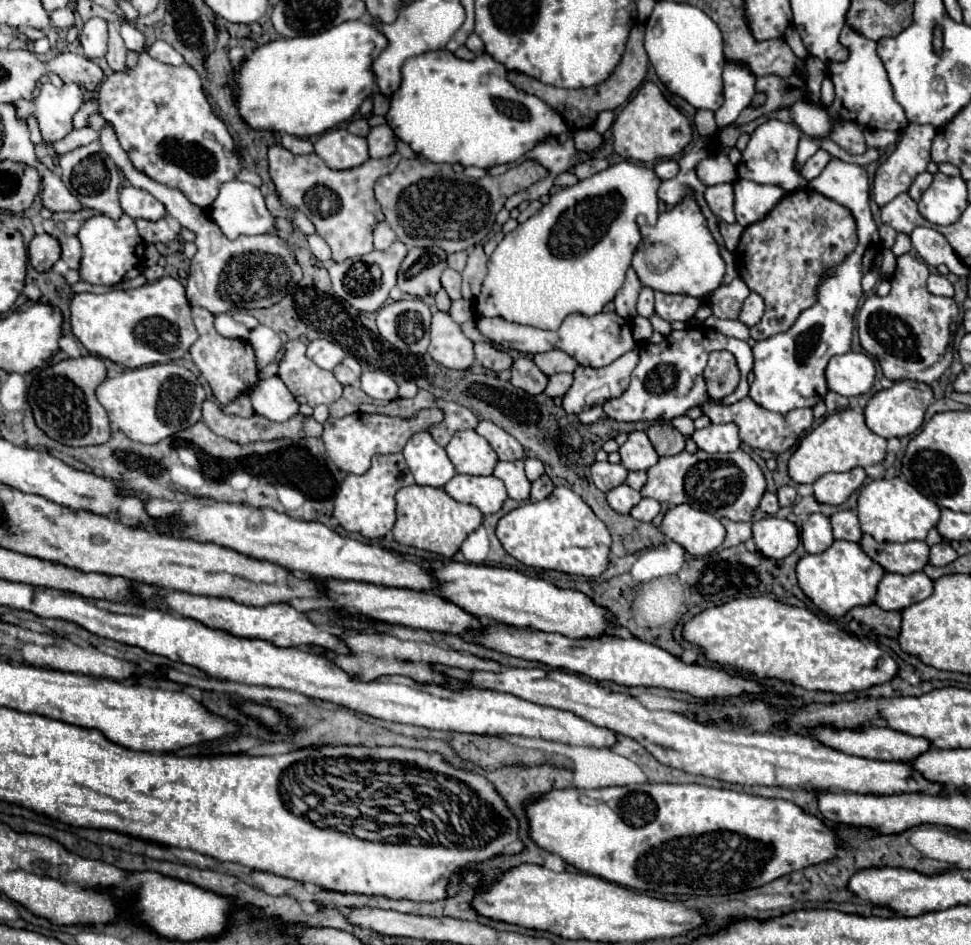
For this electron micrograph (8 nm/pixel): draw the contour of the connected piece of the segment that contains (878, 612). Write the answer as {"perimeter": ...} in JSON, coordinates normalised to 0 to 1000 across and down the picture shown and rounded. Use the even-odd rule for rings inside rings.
{"perimeter":[[[893,640],[893,642],[876,644],[876,651],[881,657],[897,663],[905,672],[920,674],[920,676],[926,674],[928,649],[924,649],[924,647],[909,647],[903,640]]]}

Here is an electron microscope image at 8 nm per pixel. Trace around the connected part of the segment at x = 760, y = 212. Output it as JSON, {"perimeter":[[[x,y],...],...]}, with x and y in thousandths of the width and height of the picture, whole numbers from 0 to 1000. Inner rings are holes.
{"perimeter":[[[759,189],[755,194],[755,200],[759,236],[765,240],[788,230],[792,221],[796,221],[796,217],[800,217],[800,213],[804,213],[804,208],[811,206],[811,202],[802,196],[784,196],[769,189]]]}

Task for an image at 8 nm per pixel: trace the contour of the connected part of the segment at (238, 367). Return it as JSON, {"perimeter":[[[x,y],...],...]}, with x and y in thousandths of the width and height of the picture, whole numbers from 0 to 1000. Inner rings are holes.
{"perimeter":[[[199,325],[199,340],[205,350],[205,359],[199,363],[195,369],[199,384],[207,393],[207,397],[215,403],[219,418],[230,431],[240,426],[246,418],[256,416],[267,405],[267,390],[263,384],[263,374],[261,367],[254,361],[248,359],[232,359],[228,357],[221,346],[219,346],[219,333],[213,327]]]}

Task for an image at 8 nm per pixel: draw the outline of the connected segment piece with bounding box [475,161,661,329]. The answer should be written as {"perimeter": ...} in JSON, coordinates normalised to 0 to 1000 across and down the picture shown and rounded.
{"perimeter":[[[642,170],[642,172],[635,172],[635,175],[629,175],[627,179],[619,181],[619,183],[613,183],[611,187],[607,189],[600,189],[588,198],[580,198],[576,200],[574,204],[567,206],[565,215],[559,217],[559,221],[549,228],[547,232],[543,232],[541,236],[532,238],[532,242],[528,242],[526,247],[522,247],[516,257],[510,261],[508,270],[504,272],[504,289],[497,297],[497,306],[495,306],[495,312],[491,314],[489,319],[489,329],[491,333],[495,335],[518,335],[522,340],[528,340],[528,342],[537,342],[537,344],[547,344],[547,346],[553,346],[553,348],[576,348],[576,344],[580,342],[580,338],[588,331],[600,331],[605,335],[609,333],[615,333],[621,329],[621,325],[631,319],[633,310],[640,306],[642,297],[644,297],[644,287],[650,283],[650,272],[660,255],[660,247],[658,247],[658,238],[656,238],[656,230],[662,228],[666,232],[666,238],[673,238],[677,234],[677,200],[681,196],[681,189],[675,185],[673,179],[666,179],[666,177],[660,177],[660,175],[654,175],[650,170]]]}

